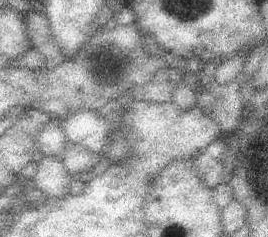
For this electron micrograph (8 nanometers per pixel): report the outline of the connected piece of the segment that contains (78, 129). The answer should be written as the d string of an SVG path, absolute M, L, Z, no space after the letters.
M80 107L80 111L70 111L70 115L60 121L64 129L65 141L84 145L86 149L104 153L106 149L106 121L96 113Z

